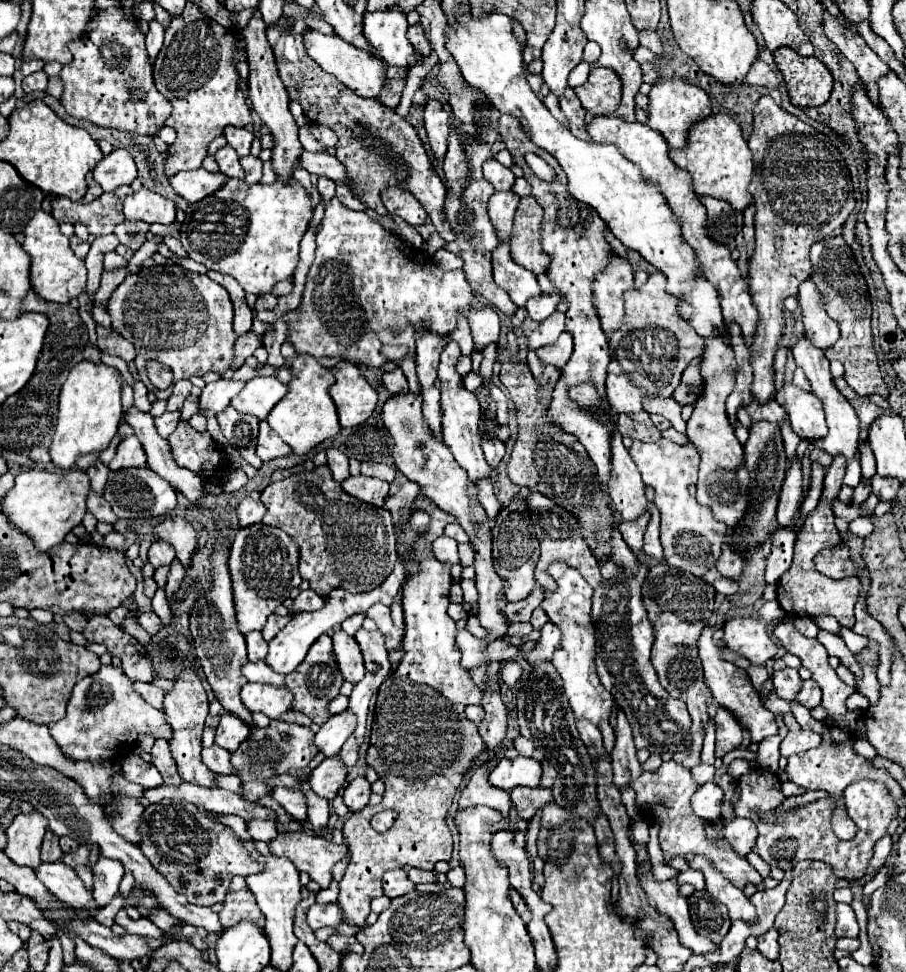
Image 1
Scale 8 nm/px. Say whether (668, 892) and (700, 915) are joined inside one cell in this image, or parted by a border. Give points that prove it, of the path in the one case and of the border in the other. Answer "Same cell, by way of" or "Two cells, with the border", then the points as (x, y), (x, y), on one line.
Two cells, with the border (688, 898), (691, 921), (693, 922), (693, 927), (696, 929), (696, 932), (700, 936), (710, 939), (713, 943), (715, 943), (715, 945), (718, 946)

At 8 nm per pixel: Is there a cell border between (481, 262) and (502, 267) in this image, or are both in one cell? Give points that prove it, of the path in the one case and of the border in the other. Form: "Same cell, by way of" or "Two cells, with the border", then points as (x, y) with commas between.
Two cells, with the border (500, 242), (492, 252), (492, 274), (498, 288), (503, 288), (509, 294), (510, 300), (518, 308)

